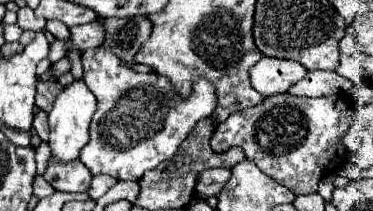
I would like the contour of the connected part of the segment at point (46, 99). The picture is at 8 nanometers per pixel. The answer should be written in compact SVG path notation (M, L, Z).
M37 81L37 97L35 103L43 111L51 111L51 105L55 101L55 95L63 89L59 81Z

